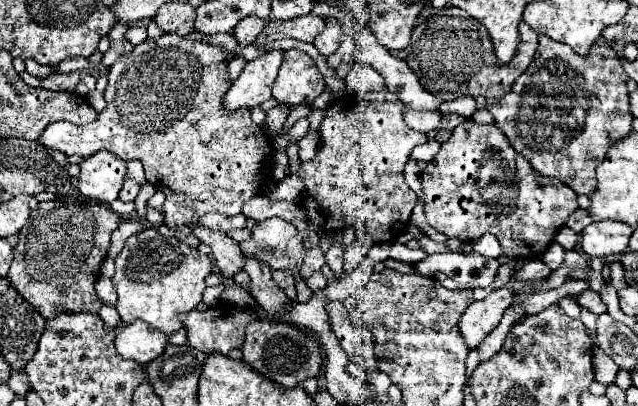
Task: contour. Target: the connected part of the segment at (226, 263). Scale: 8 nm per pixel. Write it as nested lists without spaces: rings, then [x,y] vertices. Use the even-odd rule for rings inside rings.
[[[192,223],[188,227],[192,229],[192,235],[196,235],[202,243],[210,245],[210,249],[214,253],[214,263],[224,277],[232,277],[236,271],[242,269],[244,259],[242,259],[238,241],[228,237],[224,231],[214,231],[214,229],[208,229],[198,223]]]

